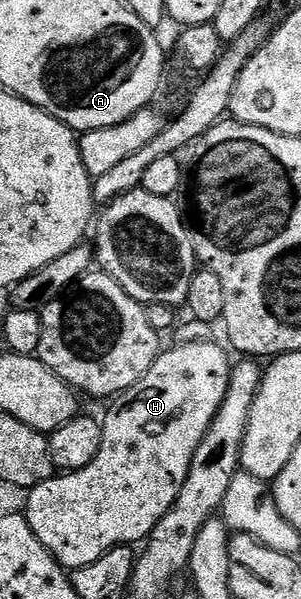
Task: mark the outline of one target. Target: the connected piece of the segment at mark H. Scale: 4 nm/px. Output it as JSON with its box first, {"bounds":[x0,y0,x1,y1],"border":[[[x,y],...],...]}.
{"bounds":[23,340,234,568],"border":[[[193,340],[170,352],[162,351],[151,370],[110,403],[113,405],[103,416],[101,426],[103,446],[99,446],[99,454],[95,454],[91,466],[83,466],[78,472],[54,474],[47,482],[28,489],[23,515],[31,530],[35,530],[35,538],[47,546],[62,568],[87,566],[113,548],[148,541],[157,523],[173,509],[183,482],[187,482],[195,450],[199,450],[215,414],[219,414],[219,406],[223,406],[223,398],[227,398],[234,361],[229,360],[230,353],[222,348],[205,340]]]}

